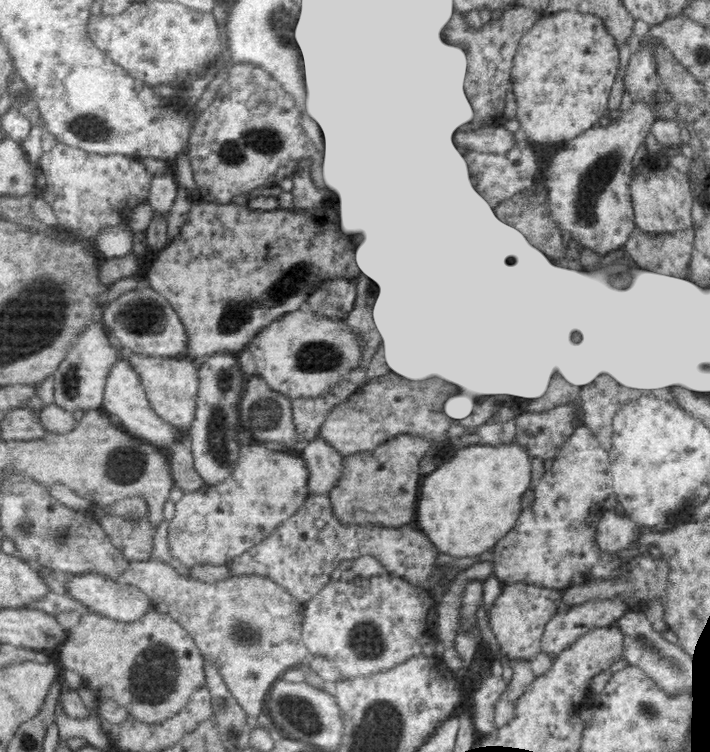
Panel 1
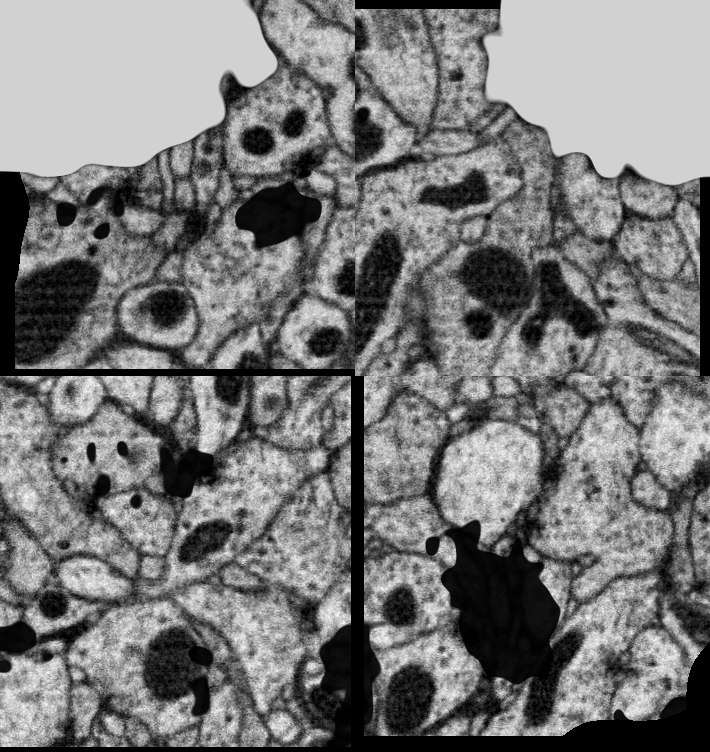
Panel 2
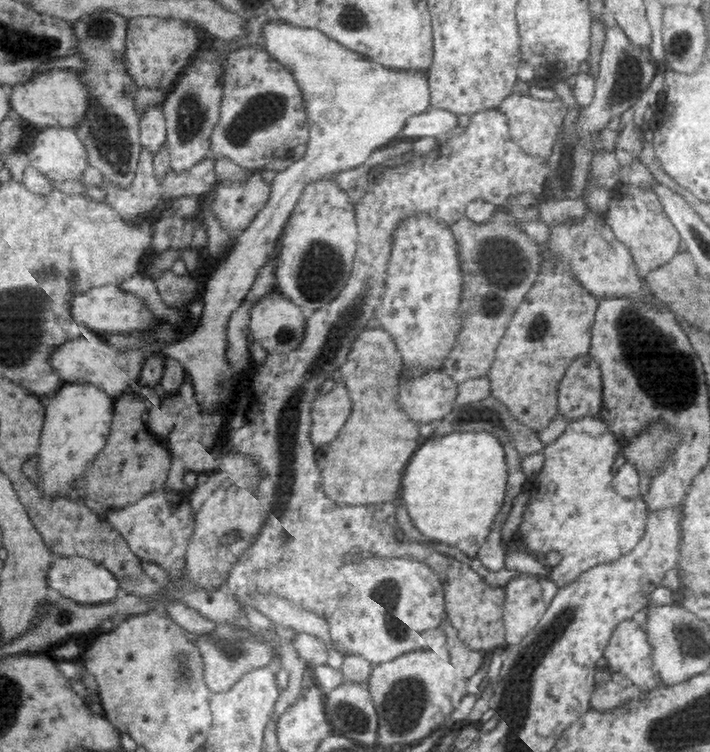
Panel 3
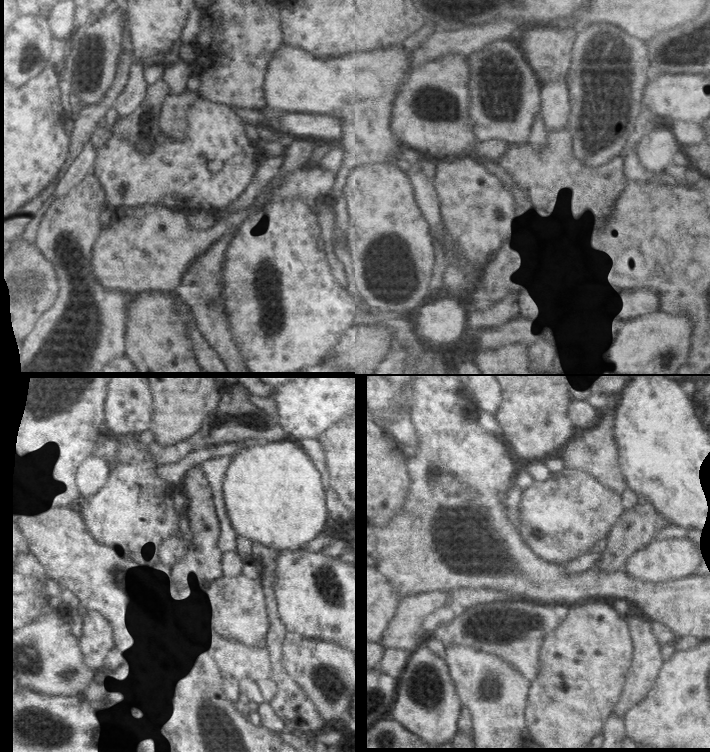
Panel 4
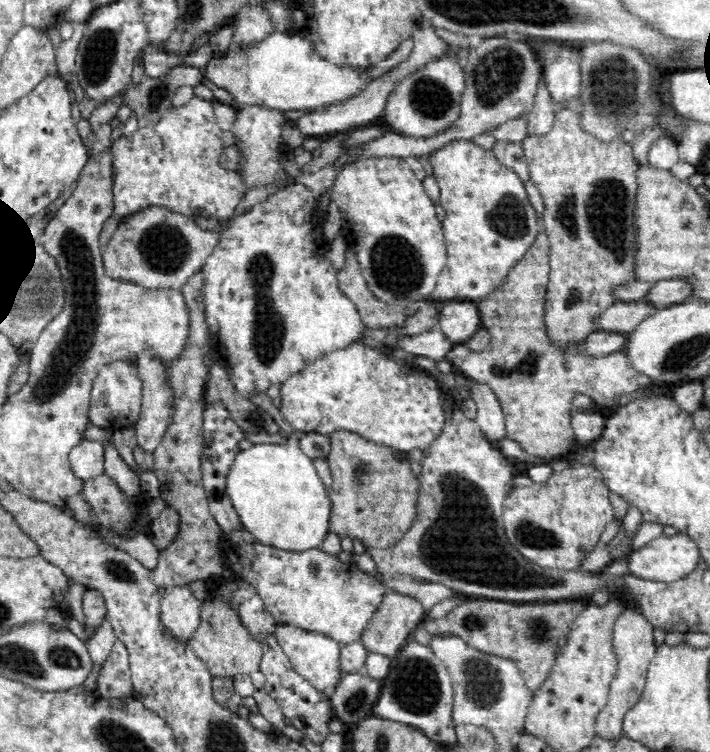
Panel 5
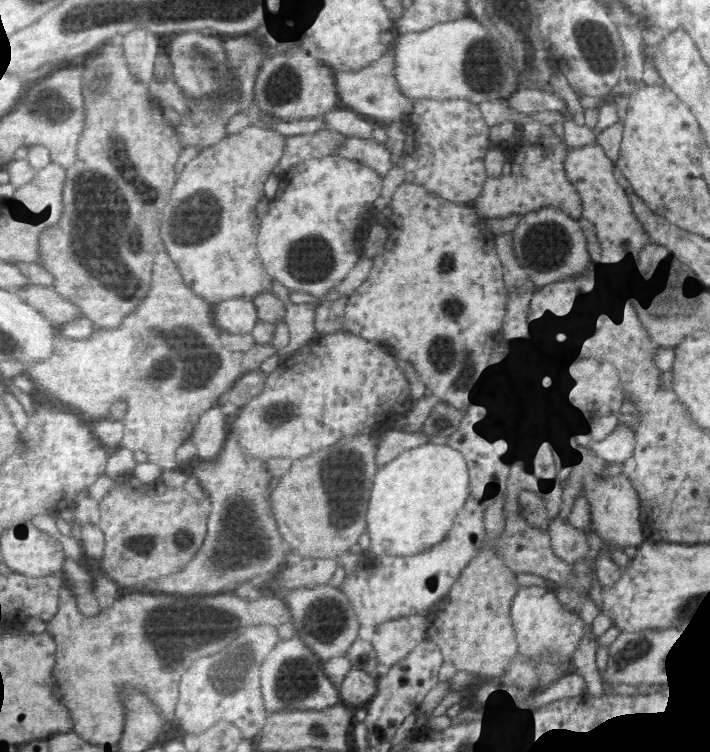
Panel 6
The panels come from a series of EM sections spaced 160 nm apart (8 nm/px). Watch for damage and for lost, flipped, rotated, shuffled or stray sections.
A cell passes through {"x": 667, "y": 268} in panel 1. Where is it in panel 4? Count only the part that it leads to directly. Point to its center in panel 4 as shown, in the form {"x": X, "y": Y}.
{"x": 58, "y": 419}

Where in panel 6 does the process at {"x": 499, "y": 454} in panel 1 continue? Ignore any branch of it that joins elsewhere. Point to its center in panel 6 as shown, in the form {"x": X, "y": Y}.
{"x": 416, "y": 497}

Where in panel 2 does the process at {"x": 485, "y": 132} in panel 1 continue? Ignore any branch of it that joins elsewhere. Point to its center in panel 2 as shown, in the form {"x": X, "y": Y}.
{"x": 440, "y": 143}

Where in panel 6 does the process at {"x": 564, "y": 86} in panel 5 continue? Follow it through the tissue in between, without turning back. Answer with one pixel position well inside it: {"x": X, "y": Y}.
{"x": 141, "y": 48}

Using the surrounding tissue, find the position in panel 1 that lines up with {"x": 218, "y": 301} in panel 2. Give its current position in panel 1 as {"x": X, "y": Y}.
{"x": 191, "y": 308}

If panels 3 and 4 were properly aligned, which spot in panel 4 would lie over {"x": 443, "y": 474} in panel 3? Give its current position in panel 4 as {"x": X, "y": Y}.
{"x": 271, "y": 483}

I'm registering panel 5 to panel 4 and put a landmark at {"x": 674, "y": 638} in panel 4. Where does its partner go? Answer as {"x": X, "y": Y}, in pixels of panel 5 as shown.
{"x": 663, "y": 642}

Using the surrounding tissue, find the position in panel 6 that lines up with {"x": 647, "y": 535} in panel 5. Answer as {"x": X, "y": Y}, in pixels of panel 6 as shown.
{"x": 62, "y": 535}

